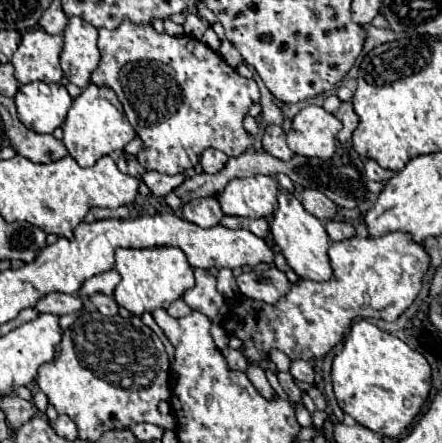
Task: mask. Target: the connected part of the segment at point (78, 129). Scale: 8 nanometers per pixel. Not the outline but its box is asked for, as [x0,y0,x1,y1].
[63,84,137,166]

